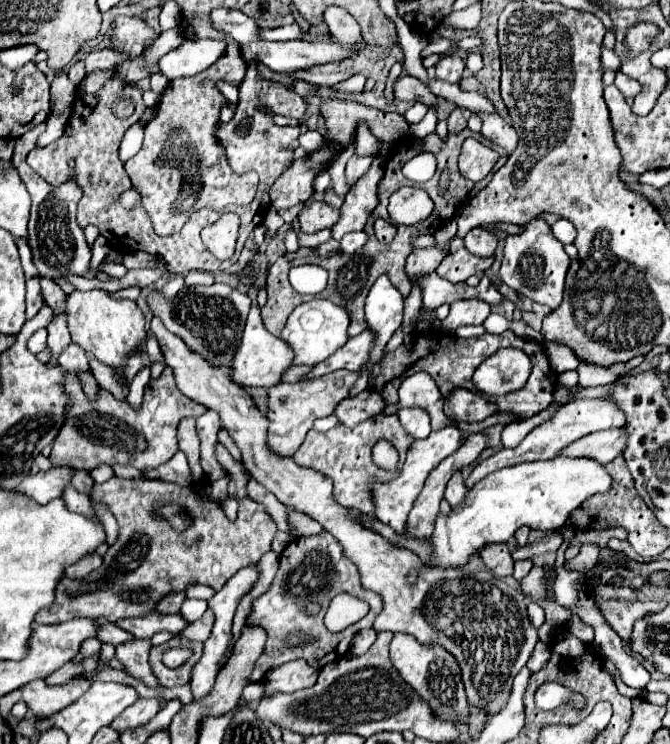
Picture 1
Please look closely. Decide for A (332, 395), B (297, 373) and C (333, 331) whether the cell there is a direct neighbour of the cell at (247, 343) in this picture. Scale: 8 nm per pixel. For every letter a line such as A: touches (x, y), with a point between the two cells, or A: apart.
A: touches (274, 384)
B: touches (285, 371)
C: touches (289, 346)

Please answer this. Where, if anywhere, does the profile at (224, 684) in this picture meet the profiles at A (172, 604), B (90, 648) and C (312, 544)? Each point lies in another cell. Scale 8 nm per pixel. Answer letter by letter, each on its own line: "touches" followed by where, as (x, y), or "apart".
A: apart
B: apart
C: touches (265, 630)

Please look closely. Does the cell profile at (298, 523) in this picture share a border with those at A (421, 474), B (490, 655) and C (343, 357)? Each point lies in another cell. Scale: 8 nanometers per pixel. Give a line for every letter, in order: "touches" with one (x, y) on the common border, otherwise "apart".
A: apart
B: touches (306, 514)
C: apart

